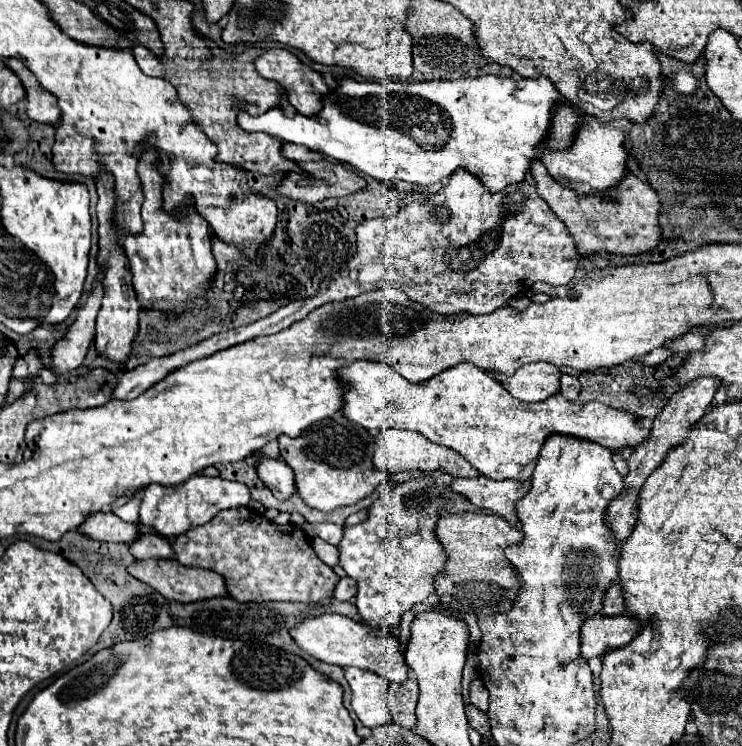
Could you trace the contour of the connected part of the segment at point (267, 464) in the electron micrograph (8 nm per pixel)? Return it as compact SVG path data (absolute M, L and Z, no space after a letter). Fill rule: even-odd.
M259 459L255 463L259 479L273 491L275 497L285 499L295 493L295 477L291 467L281 459Z

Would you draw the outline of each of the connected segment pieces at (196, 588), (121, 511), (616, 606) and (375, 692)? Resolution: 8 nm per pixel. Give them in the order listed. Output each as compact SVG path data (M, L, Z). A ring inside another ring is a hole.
M175 559L137 561L129 567L129 573L133 577L137 577L139 581L147 583L149 587L153 587L165 599L173 599L173 601L179 601L179 603L191 603L191 601L203 601L203 599L211 599L211 597L227 597L229 595L227 585L221 579L221 575L217 575L215 571L209 571L209 569L185 567L185 565L177 563Z
M135 495L135 497L133 497L129 503L125 503L123 507L113 509L113 513L119 515L123 521L135 523L135 521L139 521L139 507L141 507L141 497Z
M611 585L607 591L605 591L605 597L603 597L603 607L597 615L607 615L607 617L613 617L613 615L623 615L625 613L625 607L623 607L623 597L621 597L621 591L619 591L619 585Z
M347 667L345 679L351 687L351 707L357 713L359 721L369 729L389 725L391 711L387 705L387 679L357 667Z

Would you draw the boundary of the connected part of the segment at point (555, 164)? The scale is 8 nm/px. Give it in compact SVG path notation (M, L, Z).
M587 117L583 121L583 127L579 129L579 137L575 137L573 147L569 147L567 151L545 151L539 157L547 165L551 177L555 177L565 187L571 187L579 193L591 193L591 191L605 193L625 175L627 169L625 133L609 125L601 125L593 117Z

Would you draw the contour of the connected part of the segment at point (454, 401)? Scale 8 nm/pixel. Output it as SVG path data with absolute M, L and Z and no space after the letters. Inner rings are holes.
M357 359L339 367L337 377L339 383L343 383L343 417L369 431L389 427L417 431L437 445L455 449L479 473L497 481L529 479L535 469L539 449L551 433L589 439L609 447L611 451L627 445L639 445L649 435L649 431L637 427L635 415L603 403L577 405L565 401L563 395L537 403L521 403L495 377L487 375L487 371L473 363L459 363L425 383L409 383L381 361ZM507 465L517 469L503 469Z

